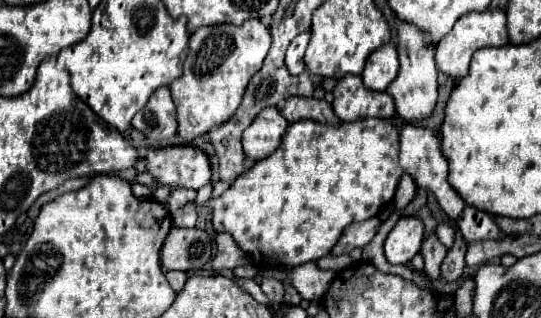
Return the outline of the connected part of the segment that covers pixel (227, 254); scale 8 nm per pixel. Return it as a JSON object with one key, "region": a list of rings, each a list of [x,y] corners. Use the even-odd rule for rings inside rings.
{"region":[[[220,232],[218,238],[216,238],[216,244],[218,244],[218,254],[212,262],[216,272],[222,270],[222,268],[236,268],[236,266],[246,264],[244,250],[240,250],[240,246],[236,244],[236,240],[230,234]]]}

